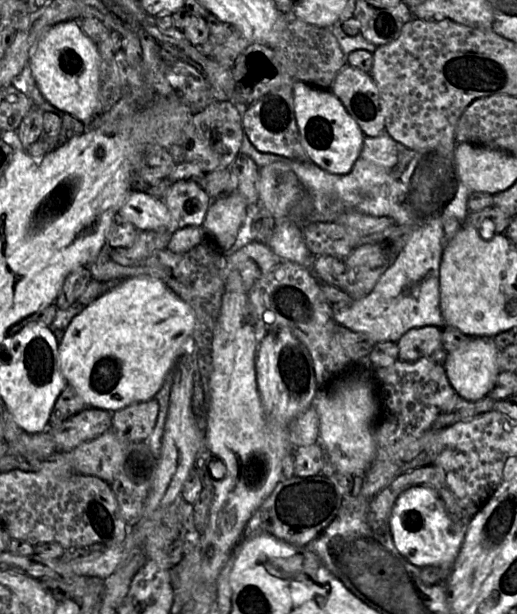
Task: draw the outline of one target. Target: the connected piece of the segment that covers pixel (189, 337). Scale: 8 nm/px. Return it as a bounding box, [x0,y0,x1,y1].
[59,275,195,413]

